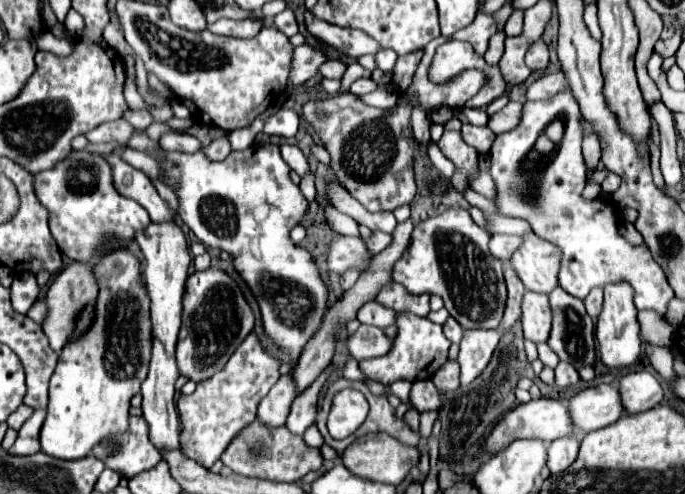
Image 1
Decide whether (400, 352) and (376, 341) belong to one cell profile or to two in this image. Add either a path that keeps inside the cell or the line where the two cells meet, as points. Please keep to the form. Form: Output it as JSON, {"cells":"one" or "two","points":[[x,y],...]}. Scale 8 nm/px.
{"cells":"two","points":[[359,361],[385,356],[388,352],[390,352],[393,346],[393,339]]}

